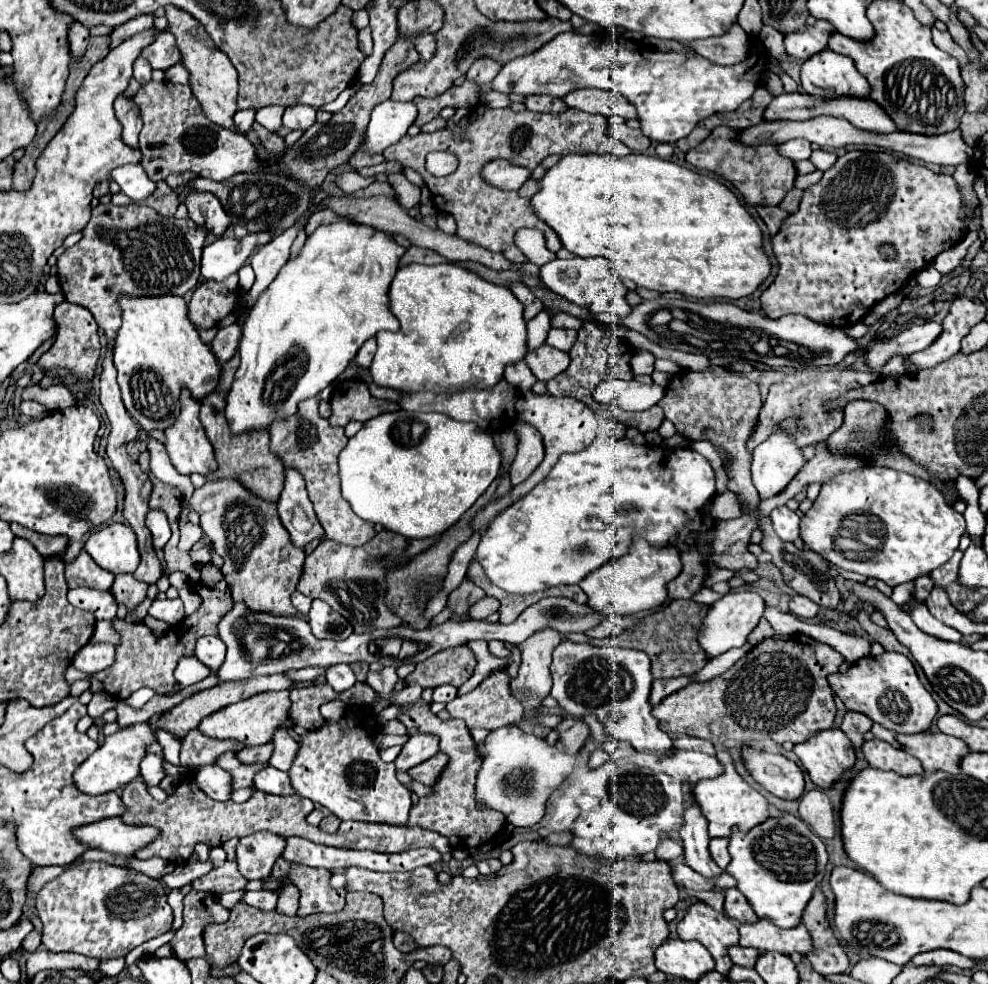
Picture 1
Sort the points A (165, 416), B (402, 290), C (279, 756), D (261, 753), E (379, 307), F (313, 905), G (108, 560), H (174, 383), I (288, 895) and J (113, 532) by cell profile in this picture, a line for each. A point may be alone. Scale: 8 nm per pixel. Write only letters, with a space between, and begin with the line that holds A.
A H
B
C
D
E
F
G J
I

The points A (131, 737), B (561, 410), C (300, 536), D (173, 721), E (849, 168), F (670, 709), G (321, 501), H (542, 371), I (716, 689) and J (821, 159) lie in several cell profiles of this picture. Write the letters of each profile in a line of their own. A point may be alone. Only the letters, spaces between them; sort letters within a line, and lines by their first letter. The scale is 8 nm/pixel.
A
B
C
D
E
F I
G
H
J

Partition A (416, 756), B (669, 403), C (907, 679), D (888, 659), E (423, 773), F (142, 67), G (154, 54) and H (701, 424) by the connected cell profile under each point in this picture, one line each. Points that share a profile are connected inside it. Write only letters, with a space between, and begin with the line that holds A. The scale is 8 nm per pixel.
A
B H
C D
E
F
G

